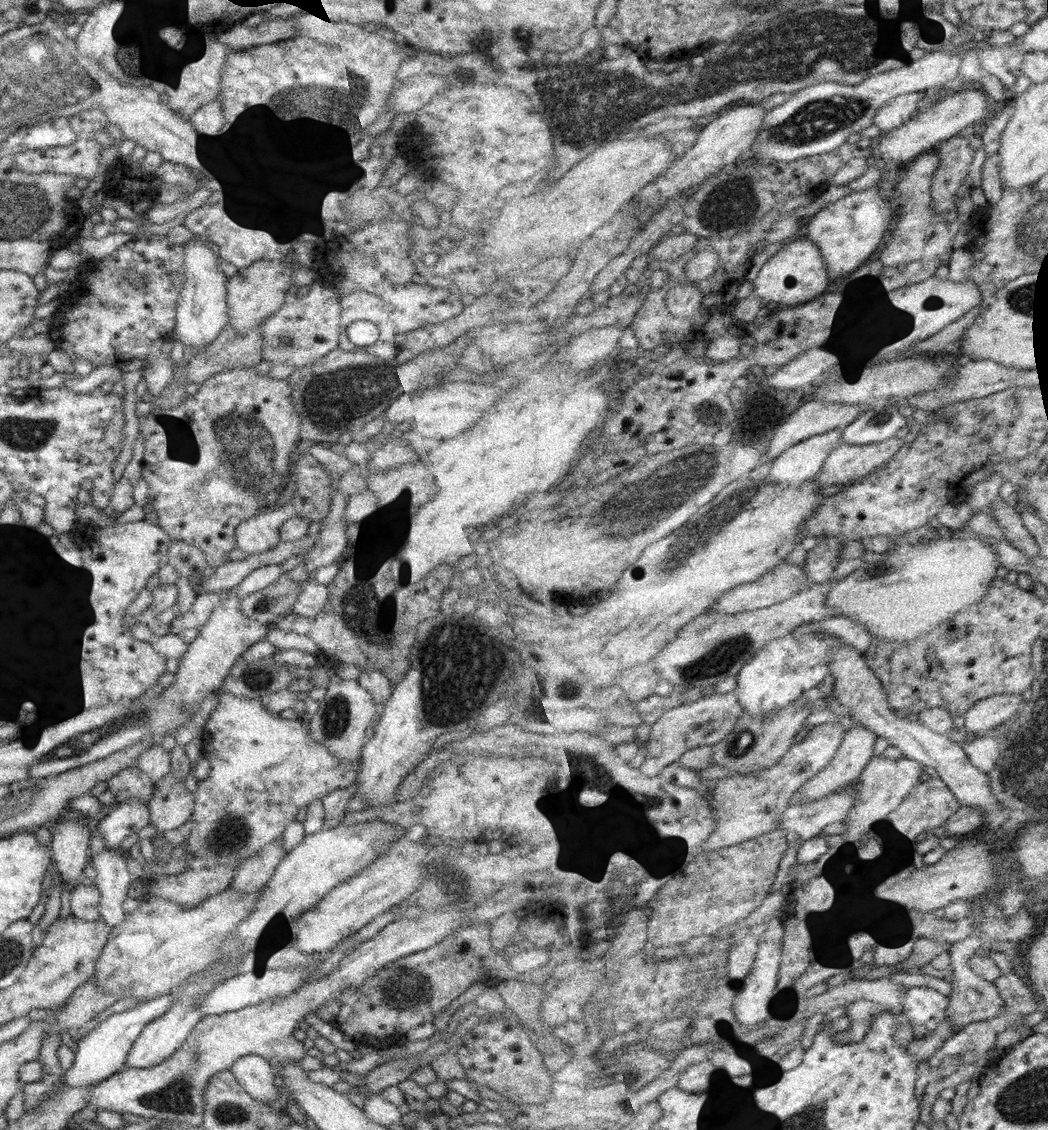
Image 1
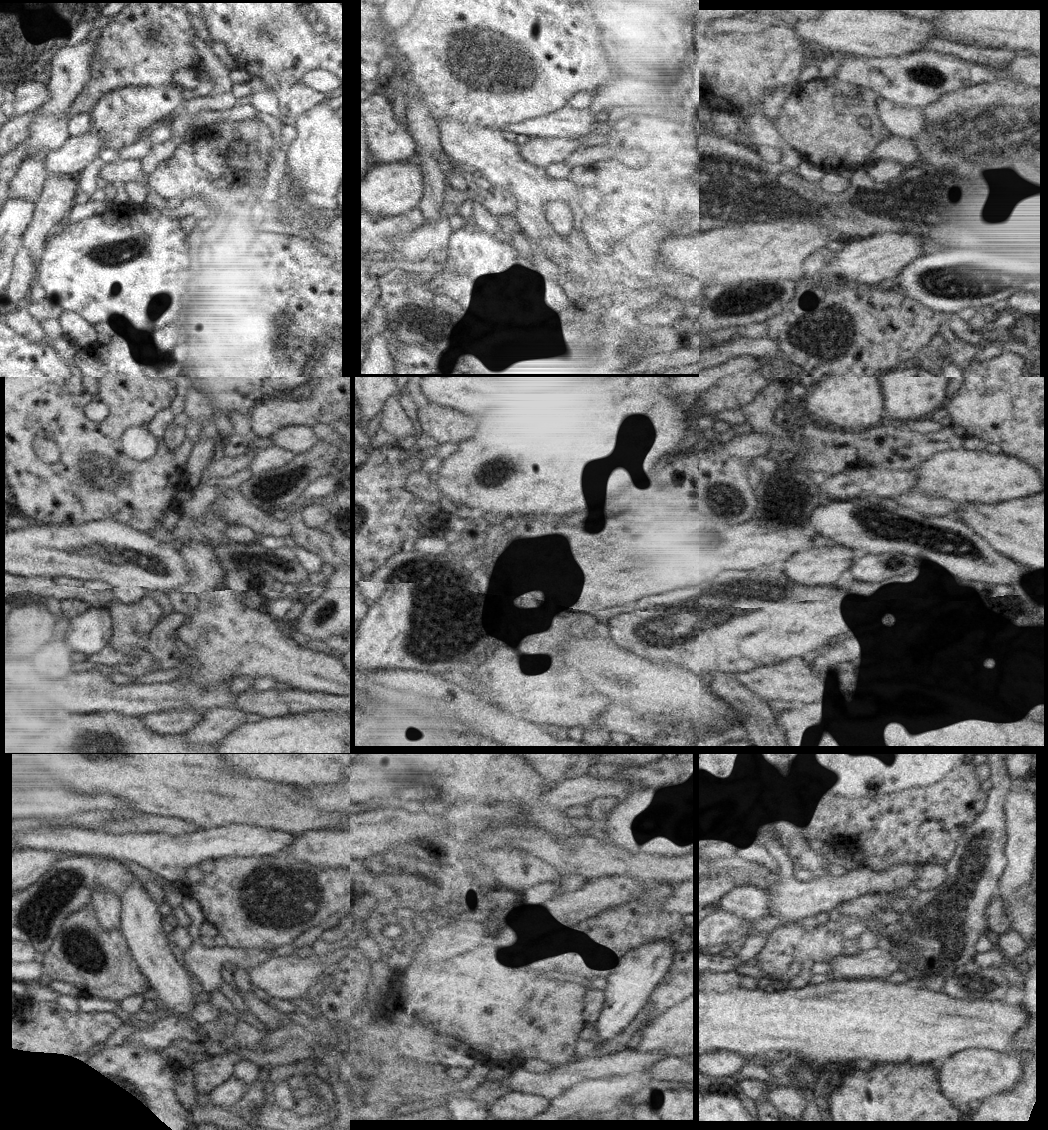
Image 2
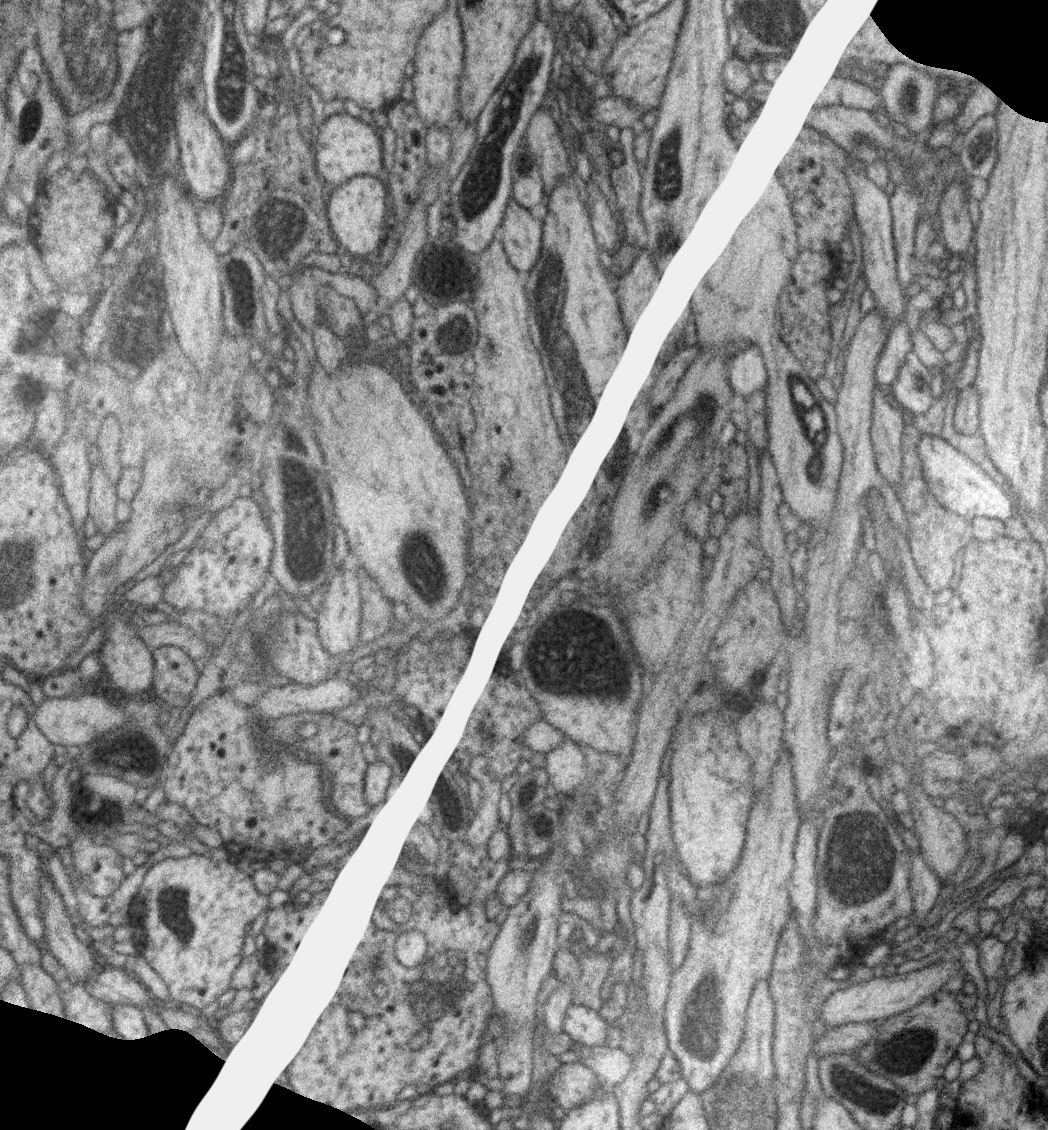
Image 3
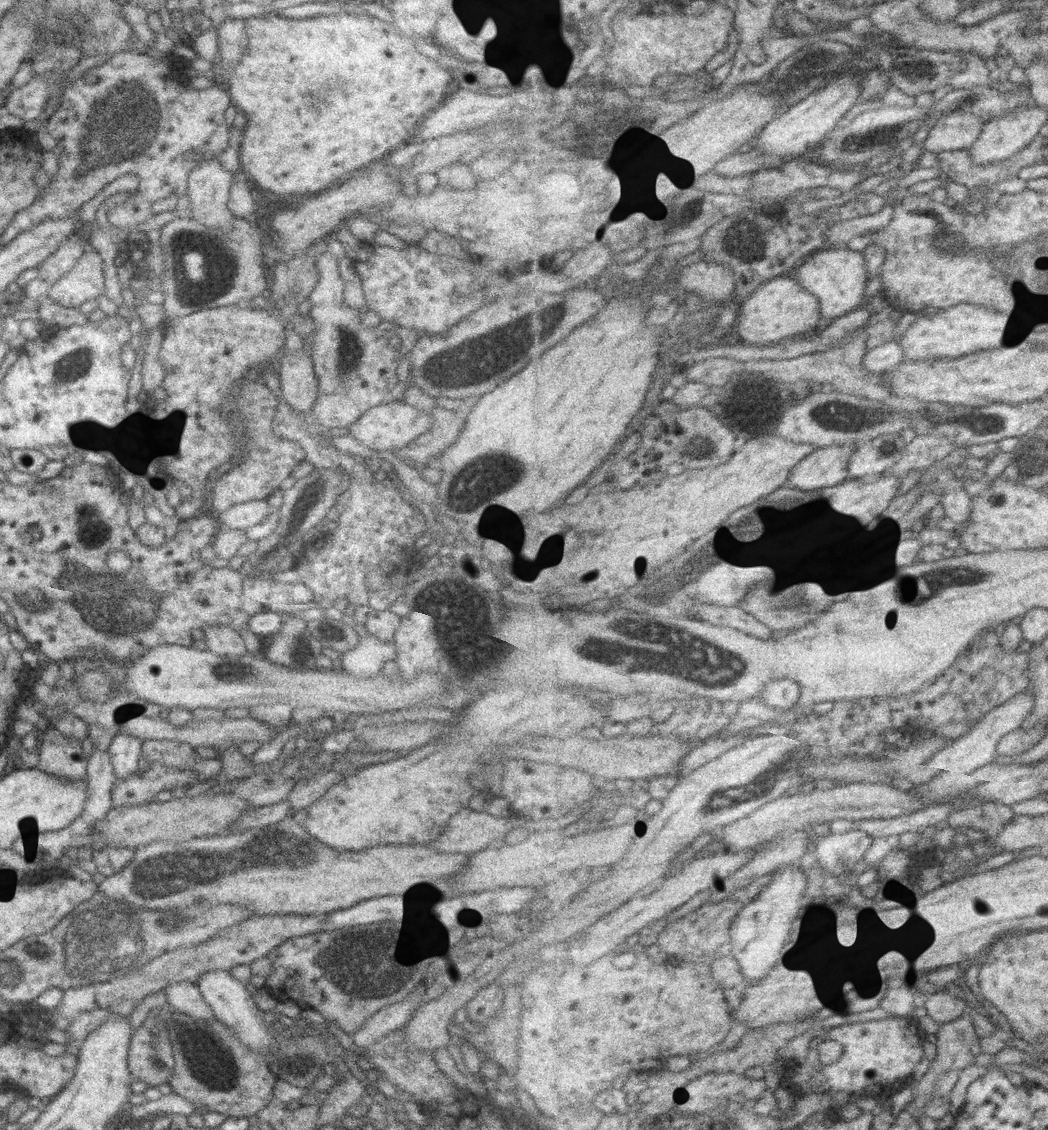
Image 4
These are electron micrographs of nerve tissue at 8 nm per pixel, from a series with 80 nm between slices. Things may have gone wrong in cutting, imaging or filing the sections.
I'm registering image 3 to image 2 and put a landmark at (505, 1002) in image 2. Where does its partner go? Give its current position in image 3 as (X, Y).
(984, 616)

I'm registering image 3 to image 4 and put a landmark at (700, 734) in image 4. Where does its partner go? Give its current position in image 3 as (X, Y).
(747, 472)

